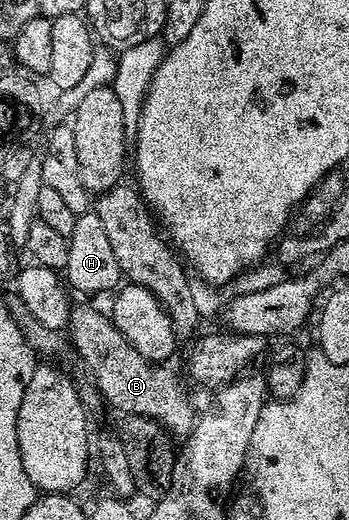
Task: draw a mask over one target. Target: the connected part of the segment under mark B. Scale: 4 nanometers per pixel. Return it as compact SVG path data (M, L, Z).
M74 305L70 312L67 338L77 349L83 365L89 369L92 383L106 403L110 402L122 415L138 414L155 420L164 426L170 435L188 436L195 425L193 402L185 386L172 374L165 364L149 362L115 328L112 317L93 306Z

